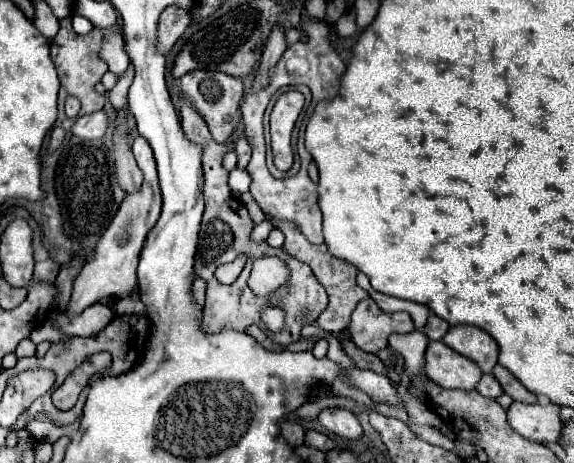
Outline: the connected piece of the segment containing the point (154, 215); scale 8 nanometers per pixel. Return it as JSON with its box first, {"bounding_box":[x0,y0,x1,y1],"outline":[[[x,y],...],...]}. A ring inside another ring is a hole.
{"bounding_box":[67,135,161,315],"outline":[[[137,135],[133,141],[133,155],[137,159],[139,169],[145,175],[143,187],[139,193],[135,193],[133,196],[126,194],[119,211],[111,221],[111,225],[101,235],[101,239],[95,247],[95,255],[83,265],[81,273],[77,275],[77,279],[73,283],[73,295],[69,301],[69,309],[67,309],[69,315],[79,315],[83,309],[91,307],[93,303],[97,303],[99,299],[103,299],[107,295],[117,297],[117,299],[131,297],[137,289],[135,269],[137,269],[143,241],[160,217],[161,189],[159,189],[159,181],[157,181],[157,167],[155,167],[153,151],[151,151],[147,139],[143,139],[141,135]]]}

